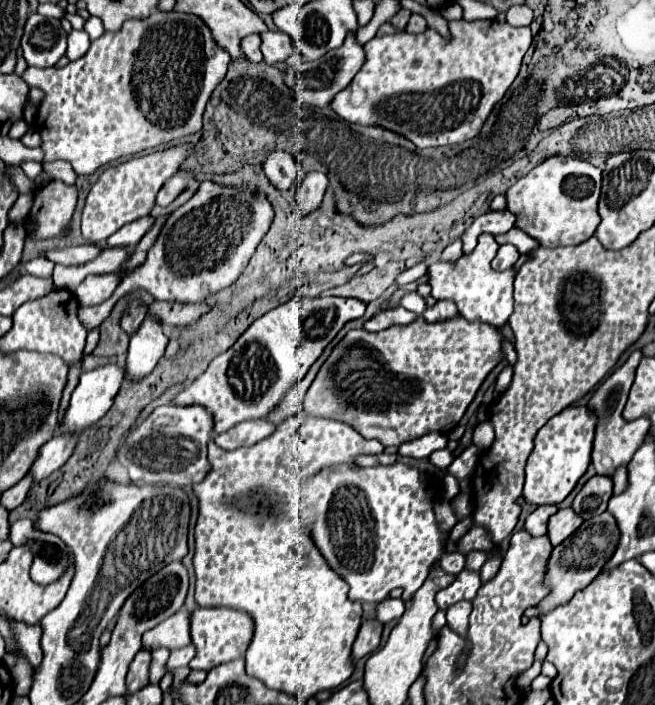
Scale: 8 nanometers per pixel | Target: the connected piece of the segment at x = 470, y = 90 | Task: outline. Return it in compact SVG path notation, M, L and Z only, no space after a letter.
M454 20L450 22L450 40L442 38L432 28L420 34L396 32L392 36L376 36L364 44L364 66L354 80L334 96L330 108L350 124L386 128L408 138L416 148L460 144L480 132L488 114L504 98L520 72L520 64L530 42L530 28L514 28L498 20Z

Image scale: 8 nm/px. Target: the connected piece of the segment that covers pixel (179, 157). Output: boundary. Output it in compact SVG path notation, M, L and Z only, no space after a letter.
M180 144L166 152L140 156L140 158L134 158L134 160L128 160L124 164L104 170L102 176L98 178L98 182L92 186L92 190L86 196L86 204L82 210L82 236L88 242L102 244L102 242L106 242L106 238L110 234L120 230L124 224L134 222L142 216L148 216L148 212L154 206L154 198L156 198L158 190L162 188L162 184L168 178L172 178L178 172L182 160L186 158L186 154L190 150L192 150L192 146Z

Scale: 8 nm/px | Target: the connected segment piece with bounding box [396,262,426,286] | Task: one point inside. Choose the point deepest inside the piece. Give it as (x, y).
(415, 272)

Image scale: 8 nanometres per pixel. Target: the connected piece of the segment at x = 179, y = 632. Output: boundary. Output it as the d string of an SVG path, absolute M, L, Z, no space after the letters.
M186 608L178 610L176 614L172 614L170 618L166 618L164 622L160 622L156 628L148 630L142 636L142 646L148 650L156 650L156 648L182 648L190 642L190 612Z

